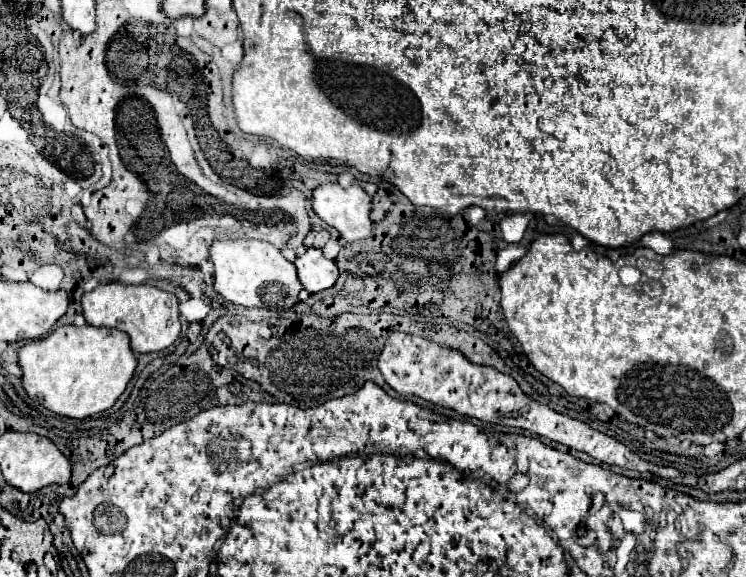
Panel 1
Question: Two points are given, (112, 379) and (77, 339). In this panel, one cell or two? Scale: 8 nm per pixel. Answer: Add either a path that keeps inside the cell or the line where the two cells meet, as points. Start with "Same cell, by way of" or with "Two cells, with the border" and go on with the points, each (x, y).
Same cell, by way of (103, 363), (83, 352)

